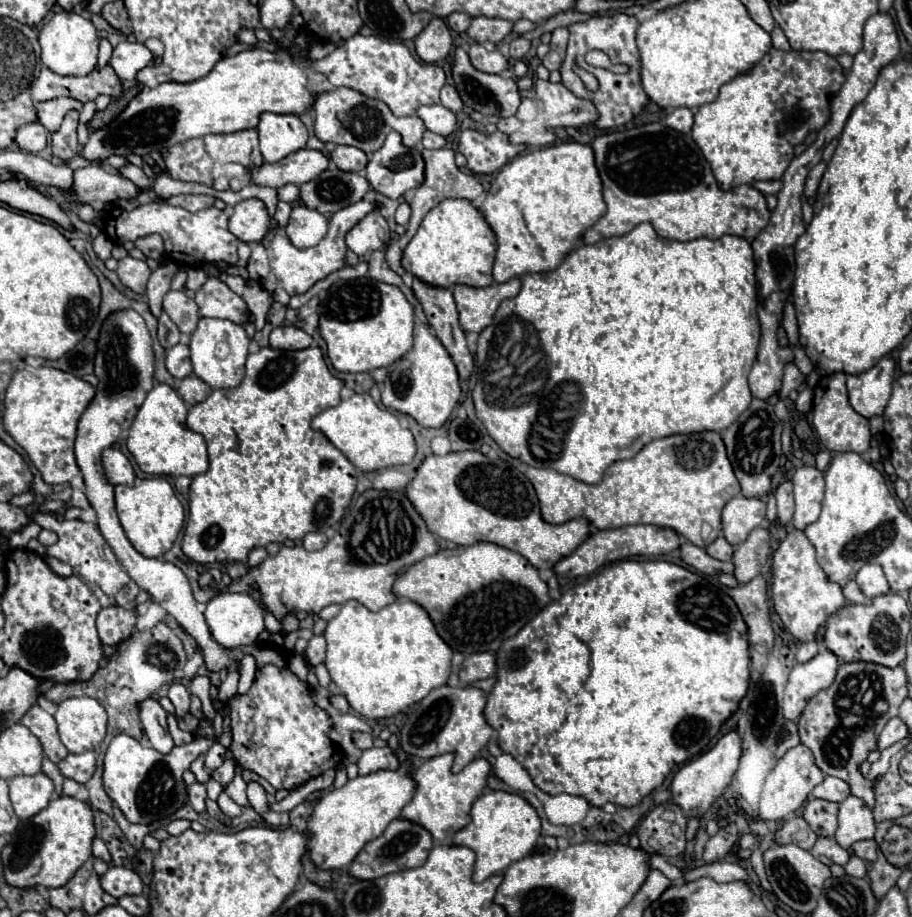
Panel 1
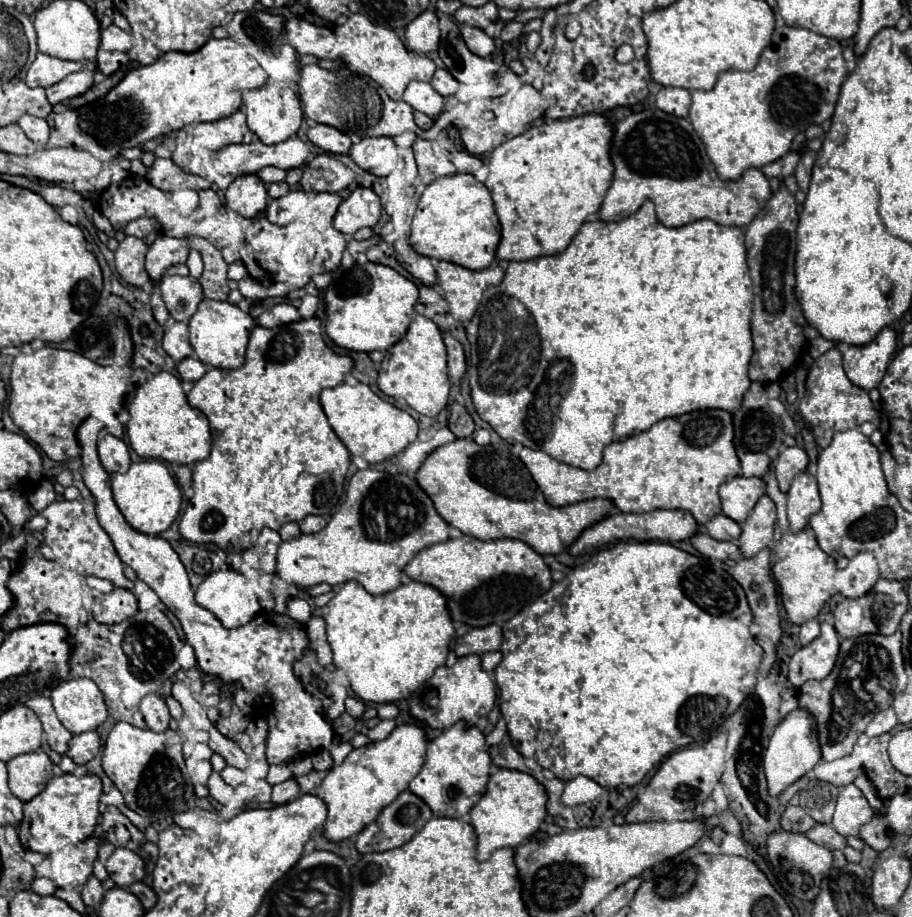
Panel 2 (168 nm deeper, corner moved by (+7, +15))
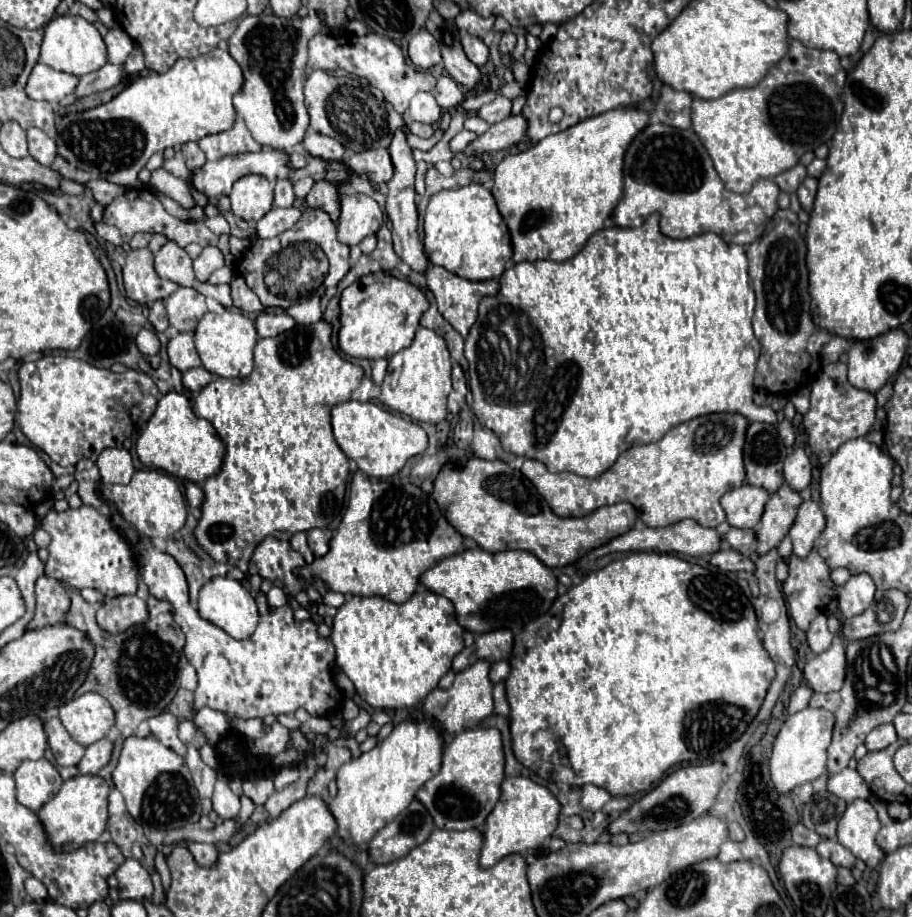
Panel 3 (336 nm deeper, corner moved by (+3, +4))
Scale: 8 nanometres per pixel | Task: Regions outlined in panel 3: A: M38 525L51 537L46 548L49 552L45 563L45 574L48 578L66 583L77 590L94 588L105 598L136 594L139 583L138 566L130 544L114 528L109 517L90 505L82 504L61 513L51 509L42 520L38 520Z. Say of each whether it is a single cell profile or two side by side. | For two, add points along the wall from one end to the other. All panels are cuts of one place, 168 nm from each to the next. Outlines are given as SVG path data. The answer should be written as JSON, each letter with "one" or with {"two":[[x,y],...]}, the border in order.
{"A":"one"}

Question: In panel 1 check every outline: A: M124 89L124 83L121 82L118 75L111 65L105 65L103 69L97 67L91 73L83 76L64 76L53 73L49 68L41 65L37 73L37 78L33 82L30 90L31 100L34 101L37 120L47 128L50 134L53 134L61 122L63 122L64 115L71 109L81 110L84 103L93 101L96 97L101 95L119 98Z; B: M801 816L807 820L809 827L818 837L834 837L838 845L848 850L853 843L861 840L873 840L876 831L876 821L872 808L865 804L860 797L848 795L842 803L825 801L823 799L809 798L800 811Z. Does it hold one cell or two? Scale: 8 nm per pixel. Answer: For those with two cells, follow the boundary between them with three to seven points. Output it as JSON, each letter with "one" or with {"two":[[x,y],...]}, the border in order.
{"A":{"two":[[34,102],[63,96],[74,98],[82,104]]},"B":{"two":[[838,804],[837,827],[834,836]]}}

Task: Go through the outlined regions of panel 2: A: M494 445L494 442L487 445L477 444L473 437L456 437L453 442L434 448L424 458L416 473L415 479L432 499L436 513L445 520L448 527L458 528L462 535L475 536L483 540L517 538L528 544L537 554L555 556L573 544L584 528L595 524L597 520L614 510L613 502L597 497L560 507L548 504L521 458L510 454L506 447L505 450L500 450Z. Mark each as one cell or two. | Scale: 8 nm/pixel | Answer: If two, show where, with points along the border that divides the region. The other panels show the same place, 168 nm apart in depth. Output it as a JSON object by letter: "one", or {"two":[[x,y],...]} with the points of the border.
{"A":"one"}

